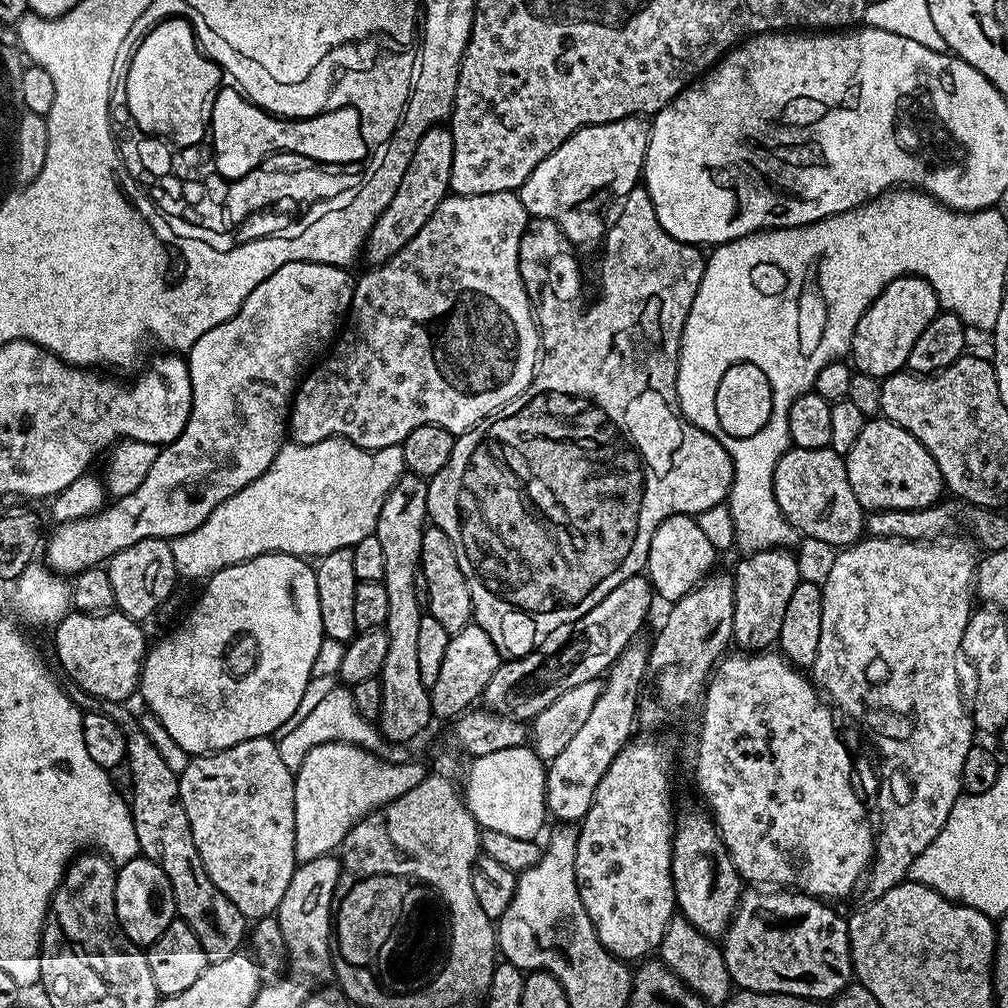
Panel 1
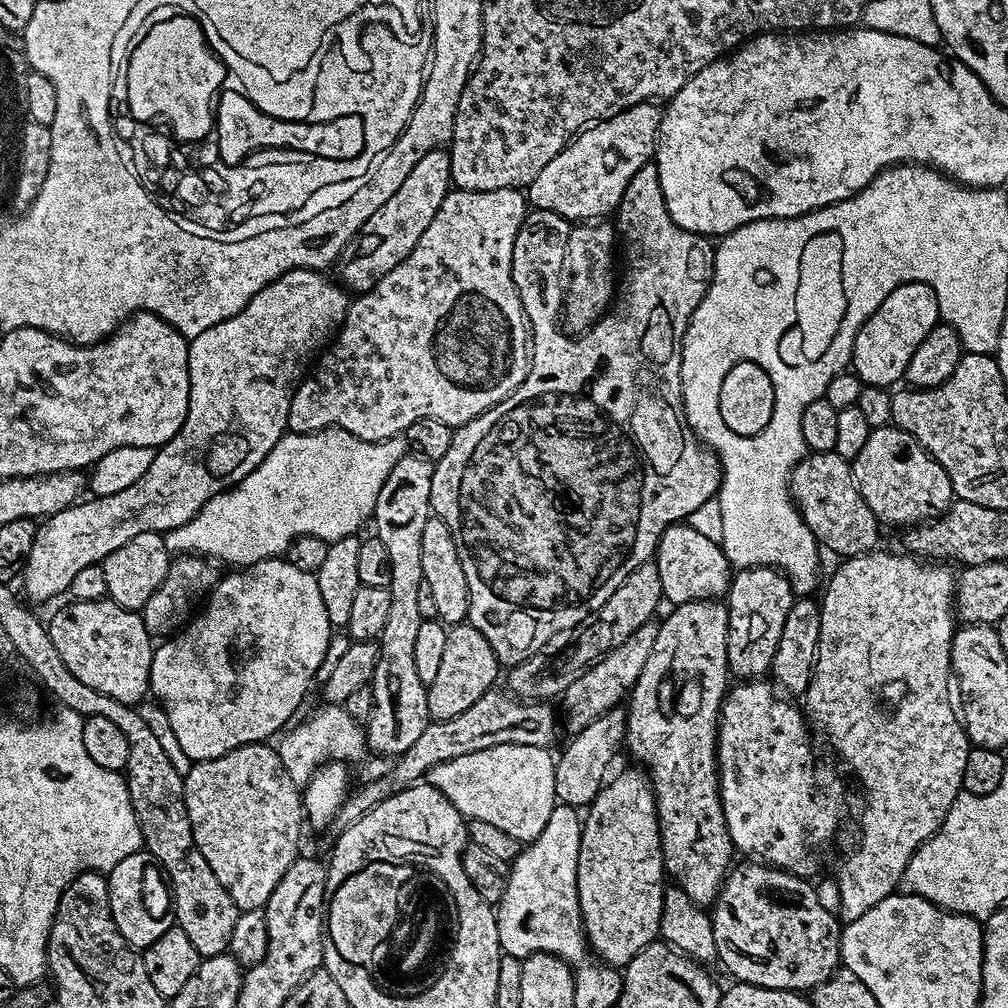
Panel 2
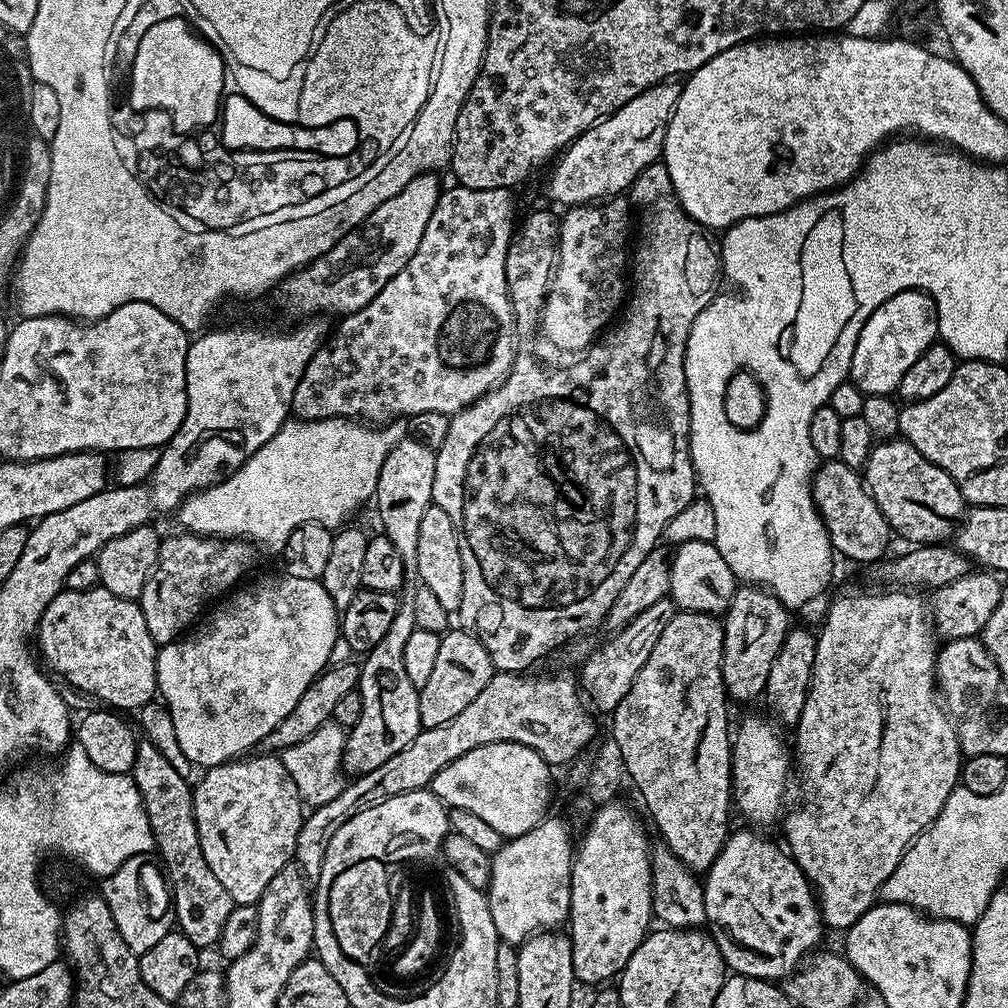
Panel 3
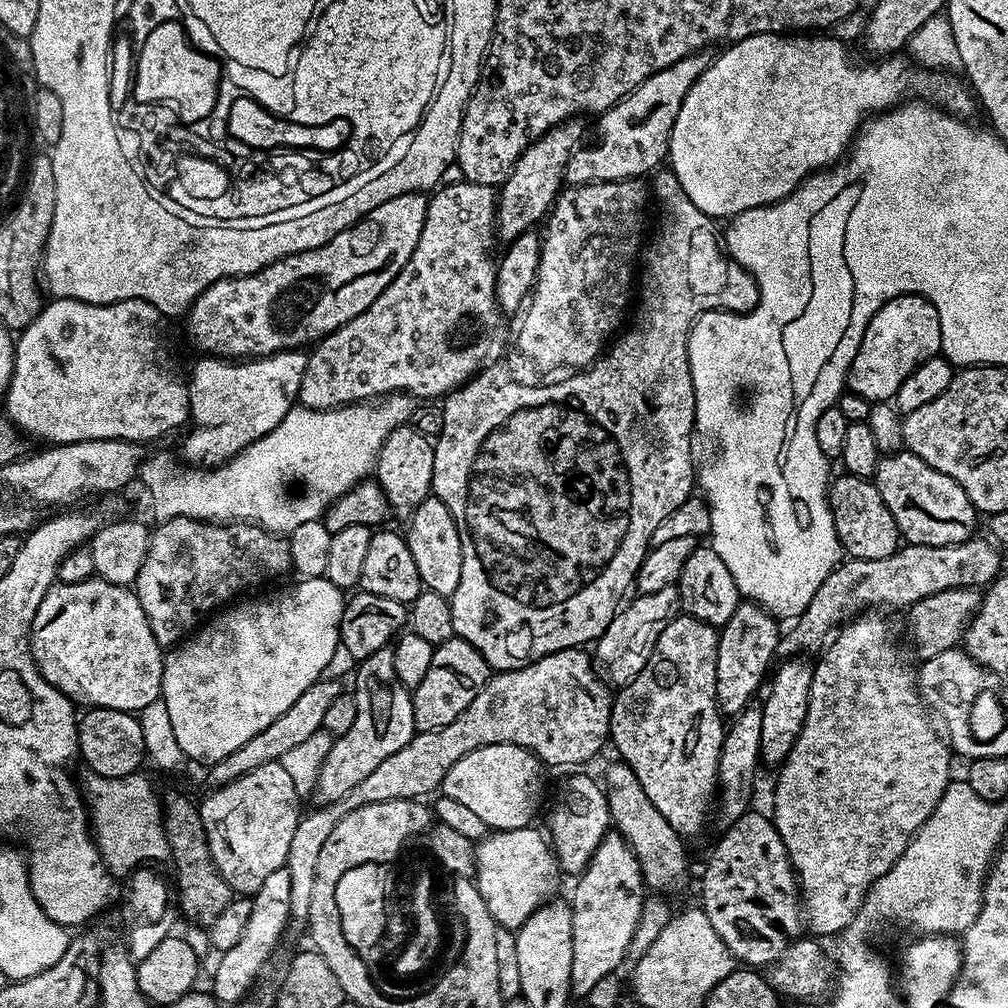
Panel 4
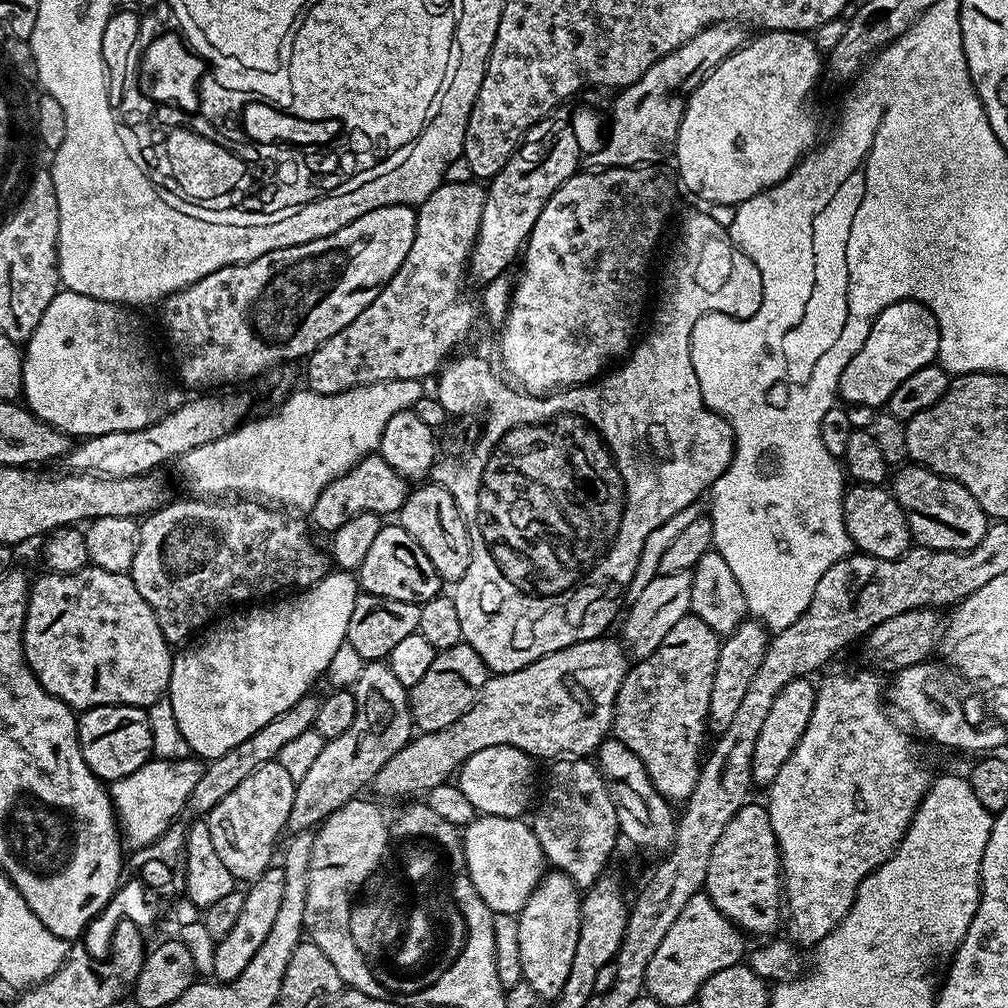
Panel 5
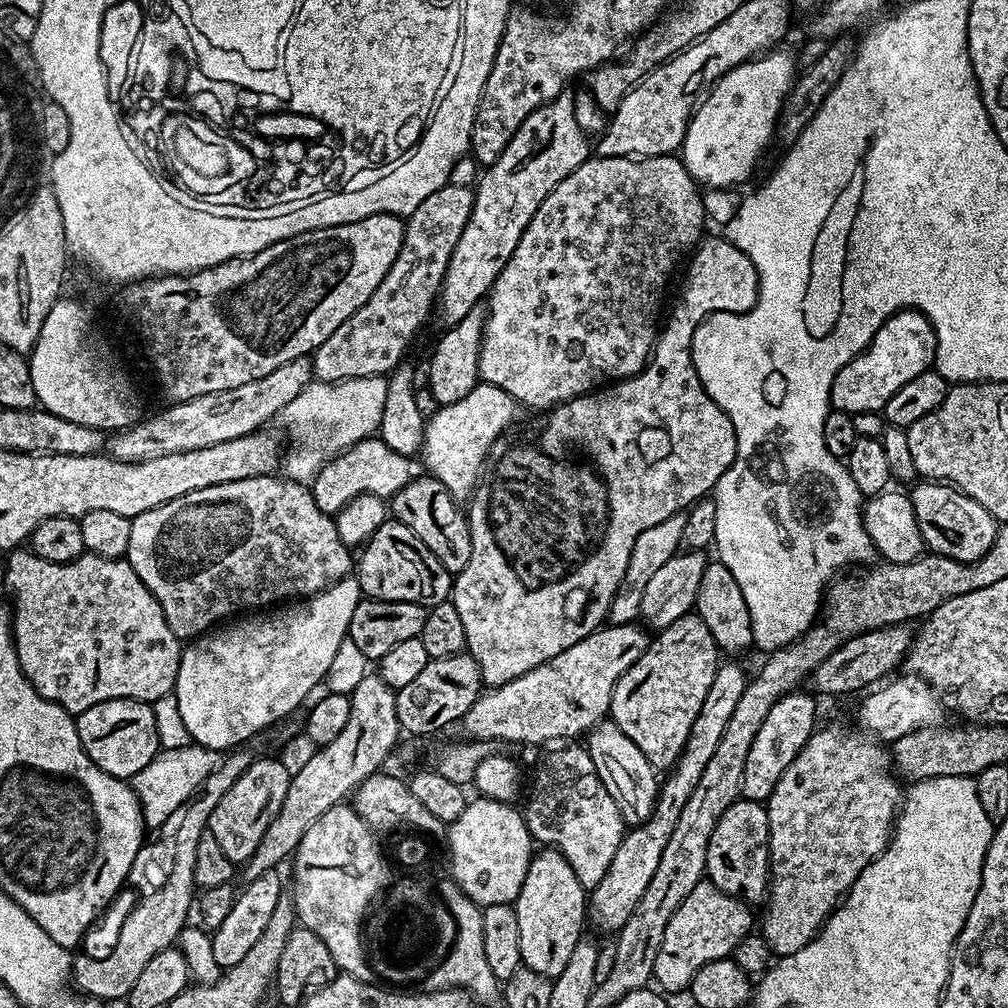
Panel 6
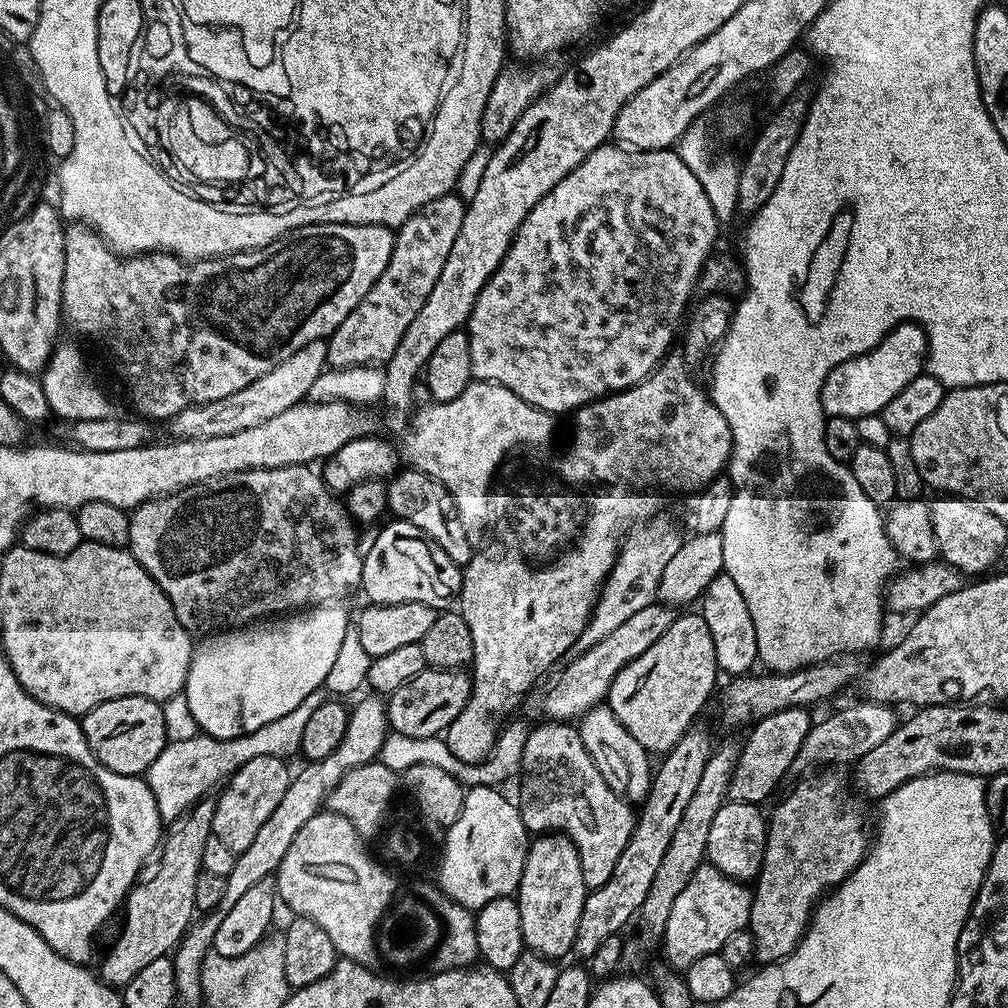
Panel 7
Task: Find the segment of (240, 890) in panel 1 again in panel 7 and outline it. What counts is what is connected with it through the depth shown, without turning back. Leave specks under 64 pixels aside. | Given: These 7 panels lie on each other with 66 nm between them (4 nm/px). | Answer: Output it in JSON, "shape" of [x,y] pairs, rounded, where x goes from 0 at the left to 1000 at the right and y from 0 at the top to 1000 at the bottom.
{"shape":[[[265,750],[252,752],[244,756],[235,766],[230,767],[228,773],[221,779],[222,787],[213,791],[212,819],[210,828],[220,831],[224,839],[232,846],[238,846],[252,835],[256,822],[268,808],[272,808],[272,800],[280,796],[280,788],[284,788],[288,773],[287,759],[283,755]]]}

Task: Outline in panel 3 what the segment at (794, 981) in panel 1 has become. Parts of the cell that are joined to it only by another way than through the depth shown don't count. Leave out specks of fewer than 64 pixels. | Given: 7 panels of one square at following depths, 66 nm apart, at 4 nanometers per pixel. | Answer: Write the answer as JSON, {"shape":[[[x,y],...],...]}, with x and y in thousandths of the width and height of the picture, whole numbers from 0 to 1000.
{"shape":[[[738,819],[735,825],[727,824],[697,870],[700,914],[726,932],[711,932],[710,938],[719,957],[729,967],[774,974],[799,955],[800,949],[811,939],[809,937],[813,935],[813,928],[819,925],[819,921],[815,916],[807,878],[798,870],[796,862],[777,840],[774,842],[768,834],[761,833],[750,825],[753,824],[742,819]]]}

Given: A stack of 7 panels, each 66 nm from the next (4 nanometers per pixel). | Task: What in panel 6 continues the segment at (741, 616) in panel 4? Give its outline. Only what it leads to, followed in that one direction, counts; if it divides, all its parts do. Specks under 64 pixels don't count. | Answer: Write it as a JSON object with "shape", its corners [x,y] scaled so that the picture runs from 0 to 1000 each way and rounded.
{"shape":[[[715,658],[708,669],[708,677],[704,677],[704,685],[700,685],[700,693],[696,695],[696,704],[692,704],[692,712],[688,712],[688,720],[685,720],[685,728],[681,732],[681,740],[677,748],[667,759],[663,770],[658,771],[651,787],[651,799],[647,810],[640,817],[630,818],[620,824],[616,838],[600,870],[585,885],[585,913],[604,921],[607,927],[614,925],[622,915],[625,907],[629,907],[629,899],[641,887],[641,879],[645,879],[645,871],[649,871],[649,863],[653,863],[653,854],[657,851],[657,843],[661,843],[661,835],[665,835],[665,827],[669,827],[669,819],[673,815],[673,808],[677,808],[677,800],[681,800],[681,792],[692,780],[692,772],[696,772],[696,764],[700,764],[700,756],[708,749],[716,727],[720,725],[720,716],[724,716],[724,708],[728,708],[728,700],[736,693],[736,685],[740,685],[744,671],[730,659]]]}

